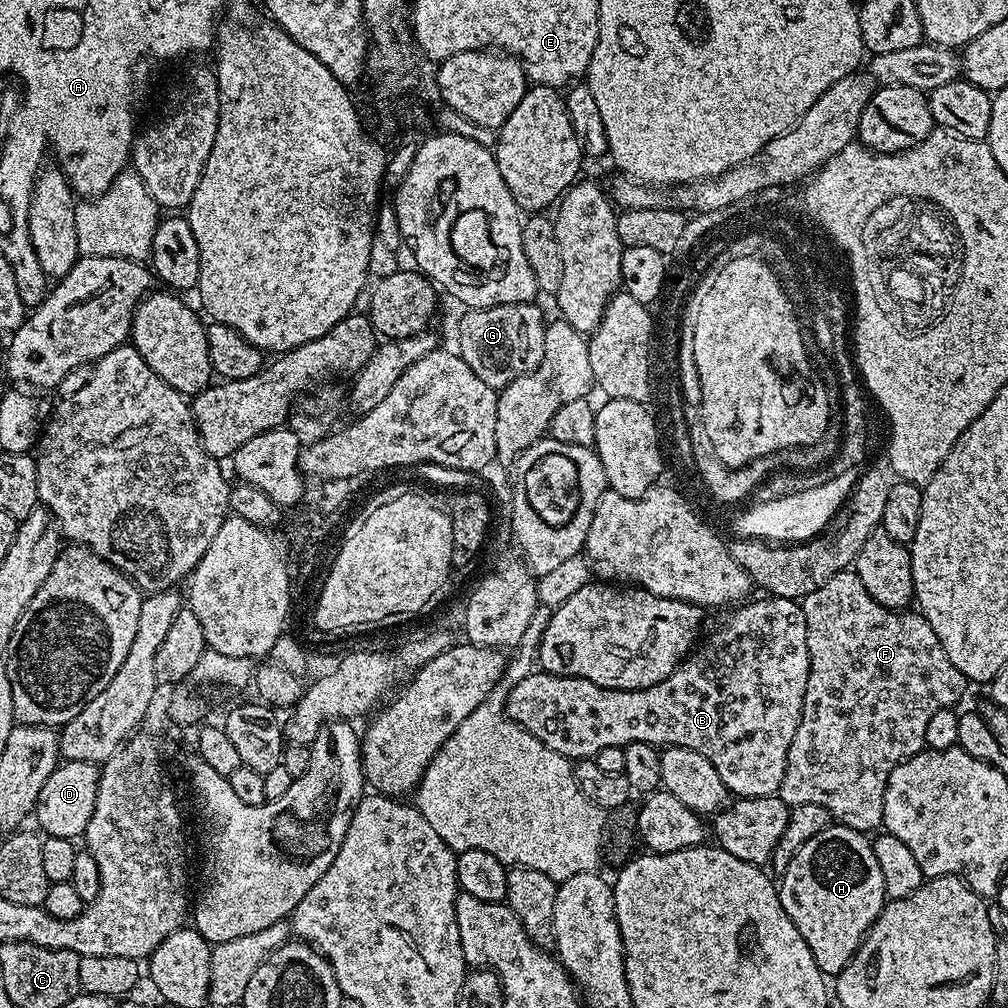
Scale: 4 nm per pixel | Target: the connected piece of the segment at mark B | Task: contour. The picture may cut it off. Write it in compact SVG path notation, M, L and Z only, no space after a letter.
M765 595L763 599L749 599L731 610L725 611L728 613L709 632L707 629L703 633L702 639L684 657L684 661L667 678L654 686L643 688L642 690L634 690L633 692L619 692L613 688L598 686L586 678L555 676L549 672L533 670L526 678L522 678L522 682L518 682L518 686L514 686L508 691L508 700L504 703L504 711L507 712L508 717L515 724L522 726L524 733L534 734L534 738L538 742L550 746L550 750L568 757L573 762L595 758L599 751L606 747L624 748L625 745L630 743L646 743L660 750L682 746L686 750L698 750L698 754L702 754L702 758L709 760L714 766L714 770L718 770L718 778L722 778L722 782L733 797L777 795L782 786L782 778L786 774L786 758L790 754L790 742L794 742L794 734L798 730L798 722L802 714L806 682L808 681L808 671L810 670L810 658L808 657L808 647L806 646L806 614L803 607L797 601L790 598L782 598L781 596Z

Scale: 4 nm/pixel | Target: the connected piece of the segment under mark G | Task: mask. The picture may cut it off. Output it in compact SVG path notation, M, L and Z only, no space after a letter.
M537 303L467 309L458 324L458 354L486 385L502 389L514 378L533 372L542 360L546 316Z

